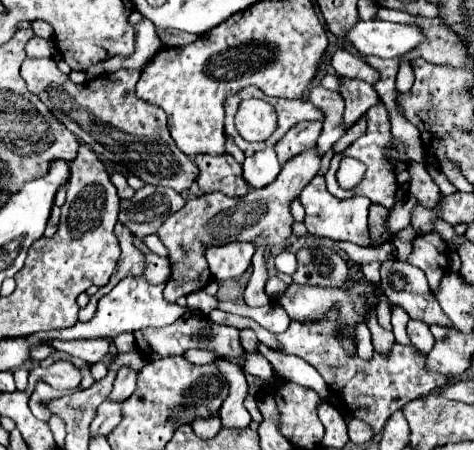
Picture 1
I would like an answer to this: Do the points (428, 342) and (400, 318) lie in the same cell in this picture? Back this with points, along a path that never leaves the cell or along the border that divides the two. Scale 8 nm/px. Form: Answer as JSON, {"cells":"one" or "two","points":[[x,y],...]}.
{"cells":"two","points":[[411,319],[407,325],[407,333],[410,337],[411,345]]}

